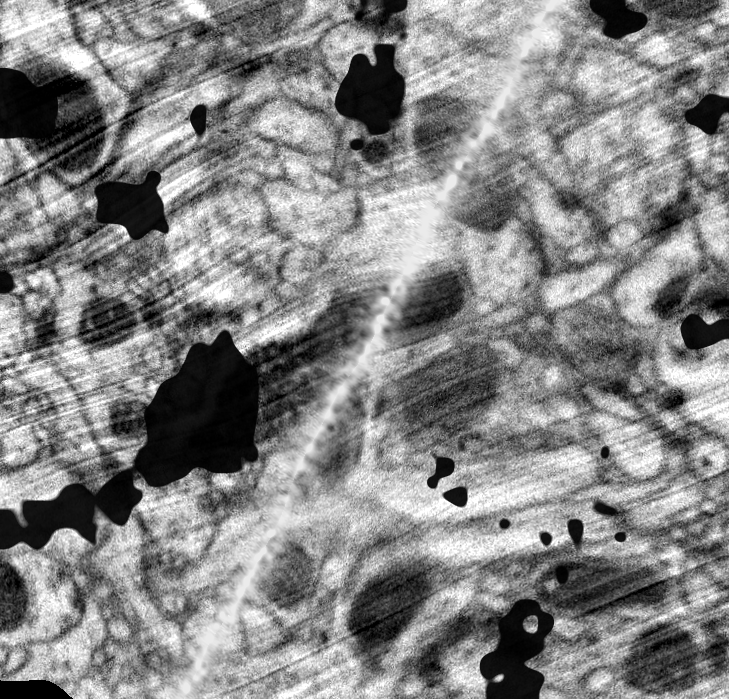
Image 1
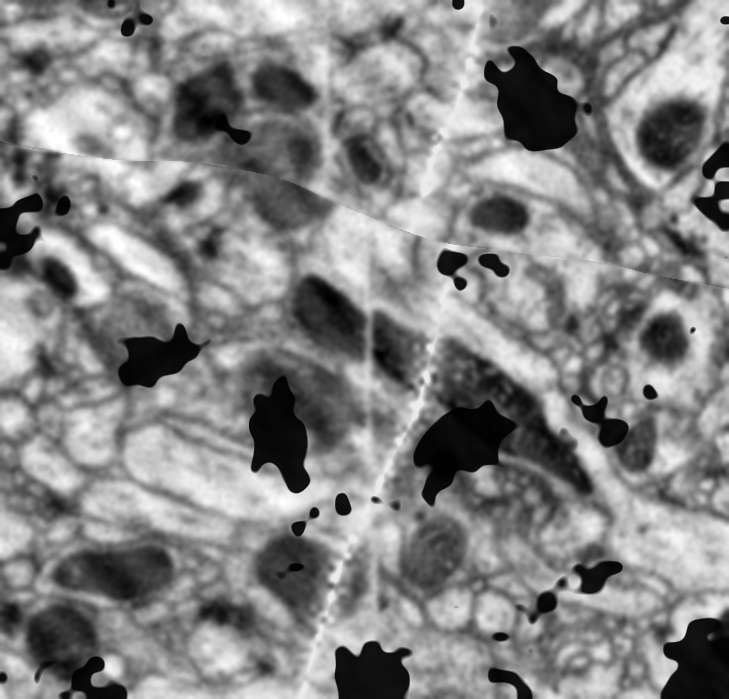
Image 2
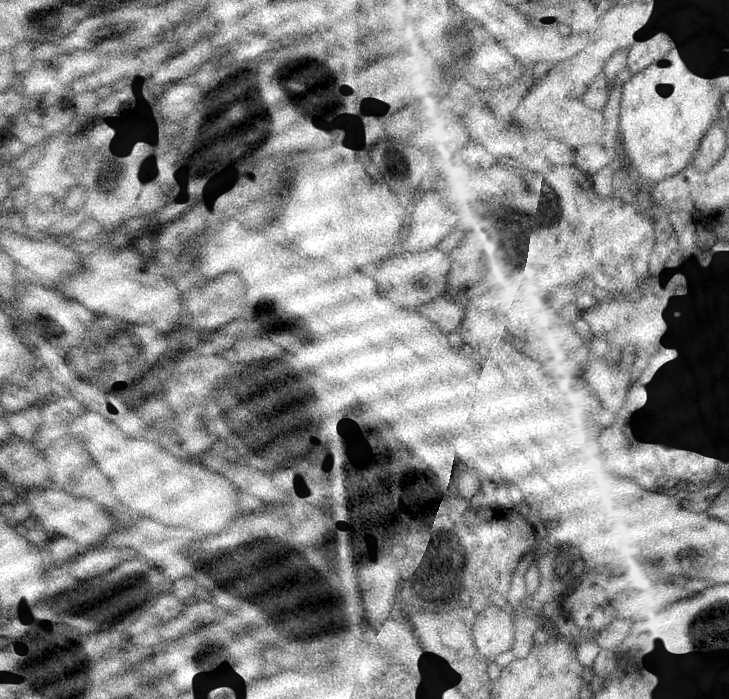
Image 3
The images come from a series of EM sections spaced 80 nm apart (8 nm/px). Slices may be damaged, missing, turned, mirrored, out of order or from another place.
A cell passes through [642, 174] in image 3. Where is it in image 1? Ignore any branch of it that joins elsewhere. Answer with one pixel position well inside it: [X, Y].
[67, 110]

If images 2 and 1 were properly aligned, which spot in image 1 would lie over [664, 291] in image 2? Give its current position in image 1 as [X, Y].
[111, 279]

